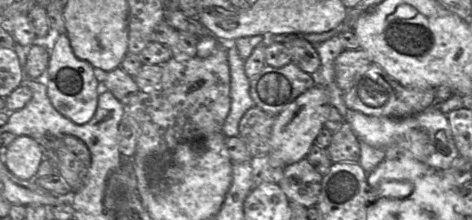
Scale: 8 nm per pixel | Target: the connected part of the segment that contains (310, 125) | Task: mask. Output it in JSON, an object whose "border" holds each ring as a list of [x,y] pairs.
{"border":[[[315,84],[313,87],[298,96],[282,112],[276,115],[271,135],[271,150],[275,158],[281,160],[286,166],[307,157],[320,130],[324,127],[325,119],[330,106],[326,90]]]}

